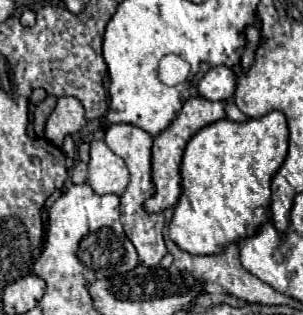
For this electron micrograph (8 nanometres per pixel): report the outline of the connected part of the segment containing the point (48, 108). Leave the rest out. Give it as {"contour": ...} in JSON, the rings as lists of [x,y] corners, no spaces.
{"contour":[[[47,96],[47,98],[37,106],[37,110],[35,110],[35,114],[33,114],[33,126],[35,126],[37,136],[43,136],[43,132],[45,132],[45,122],[47,122],[49,114],[53,112],[55,104],[57,104],[57,98],[55,98],[55,96]]]}

